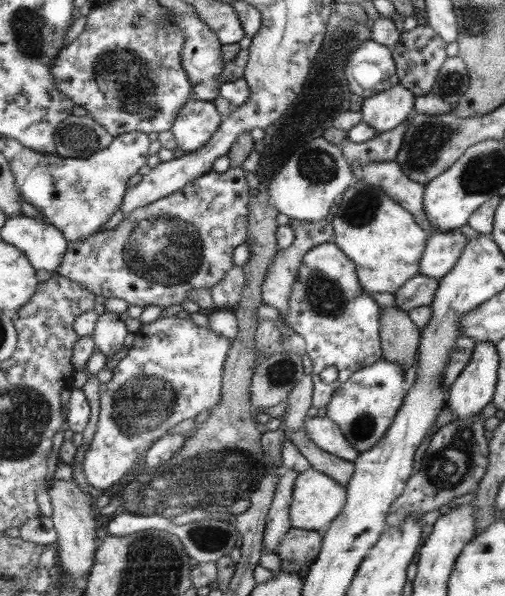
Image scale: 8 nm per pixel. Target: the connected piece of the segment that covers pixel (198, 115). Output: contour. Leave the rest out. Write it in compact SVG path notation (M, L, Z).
M188 98L172 126L180 150L186 154L202 148L222 124L222 119L222 115L215 109L215 103Z

